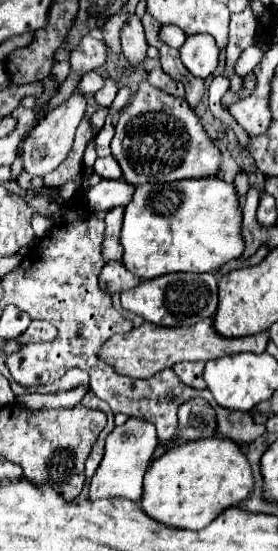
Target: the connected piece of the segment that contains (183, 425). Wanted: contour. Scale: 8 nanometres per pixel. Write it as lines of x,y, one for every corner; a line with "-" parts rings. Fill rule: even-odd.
188,400
184,406
180,406
180,424
176,430
176,438
168,444
160,444
154,452
154,458
160,458
164,452
182,446
192,440
212,438
216,434
216,414
210,406
202,408
202,400

